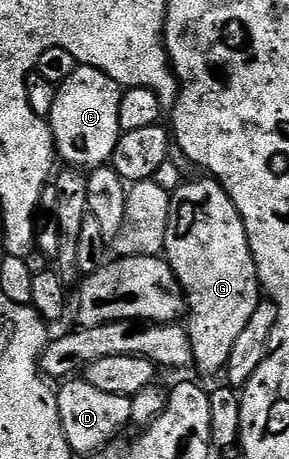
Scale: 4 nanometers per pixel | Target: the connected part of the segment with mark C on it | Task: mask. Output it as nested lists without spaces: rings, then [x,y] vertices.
[[[80,65],[76,69],[76,73],[72,73],[72,77],[68,77],[68,81],[57,84],[55,93],[54,93],[54,104],[50,110],[48,116],[48,122],[50,124],[50,131],[54,135],[54,145],[56,148],[56,155],[59,160],[62,159],[63,164],[69,165],[74,169],[95,169],[97,167],[109,164],[113,157],[113,151],[117,147],[119,136],[122,135],[122,130],[120,129],[120,101],[122,100],[123,88],[118,86],[118,82],[114,80],[113,74],[109,70],[101,71],[98,67],[86,67],[86,65]]]

